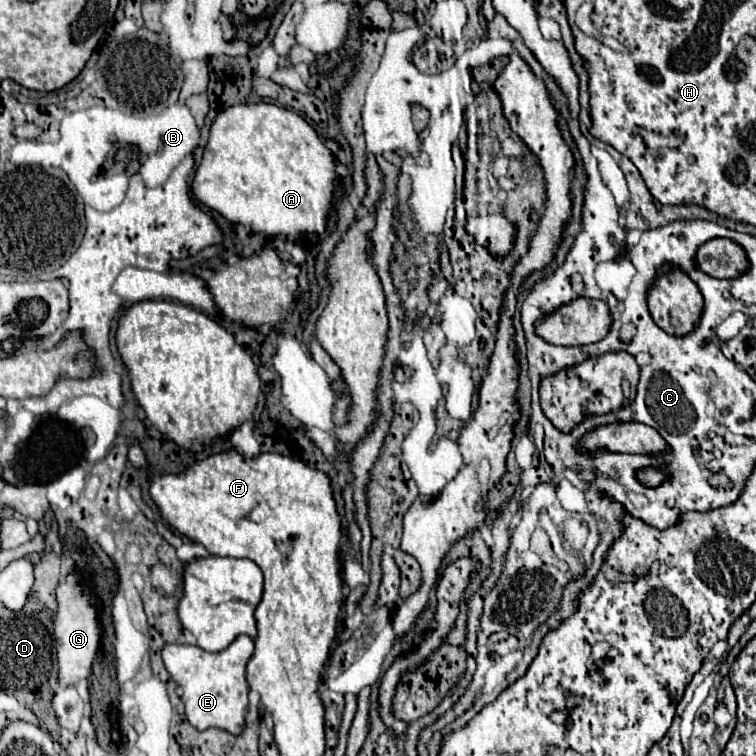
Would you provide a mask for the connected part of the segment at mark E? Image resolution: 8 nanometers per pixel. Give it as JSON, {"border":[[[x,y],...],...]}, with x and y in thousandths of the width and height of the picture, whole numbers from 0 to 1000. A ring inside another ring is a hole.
{"border":[[[316,841],[303,857],[287,865],[271,862],[263,854],[242,852],[221,852],[216,857],[218,884],[224,886],[229,899],[242,910],[239,926],[245,929],[245,944],[261,966],[292,963],[308,974],[316,974],[321,968],[329,937],[324,884],[327,870],[332,870],[332,860],[337,860],[337,849],[329,841]]]}

